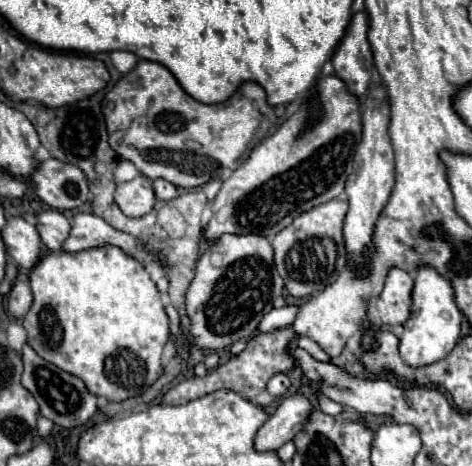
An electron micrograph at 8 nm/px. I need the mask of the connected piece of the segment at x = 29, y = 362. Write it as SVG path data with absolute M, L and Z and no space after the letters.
M28 343L22 347L22 363L24 363L22 385L32 393L32 397L40 405L42 417L50 419L52 423L56 423L60 427L70 429L70 427L84 425L96 413L96 397L88 393L84 383L78 377L44 361Z

